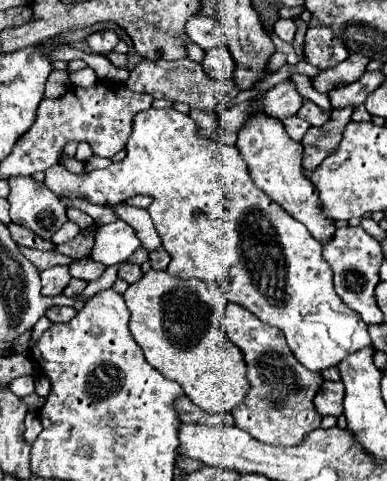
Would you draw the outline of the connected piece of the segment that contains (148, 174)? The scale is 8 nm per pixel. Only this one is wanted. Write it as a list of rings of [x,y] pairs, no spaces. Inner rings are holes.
[[[149,108],[145,112],[139,112],[135,118],[133,118],[133,132],[127,140],[127,156],[123,162],[117,162],[117,164],[111,164],[103,170],[93,170],[93,172],[87,172],[85,176],[77,176],[73,172],[69,172],[67,168],[61,168],[59,164],[51,166],[45,170],[45,186],[49,190],[53,190],[55,194],[61,194],[61,192],[81,192],[83,196],[87,196],[87,200],[91,204],[117,204],[117,202],[125,202],[129,198],[137,195],[146,195],[153,198],[151,206],[149,206],[149,214],[153,218],[153,224],[161,236],[161,242],[163,242],[163,248],[169,252],[171,256],[171,262],[167,266],[167,272],[169,274],[175,274],[179,278],[199,278],[203,282],[213,282],[217,284],[223,294],[227,296],[229,302],[233,304],[239,304],[243,308],[247,308],[251,314],[255,314],[261,322],[269,324],[269,326],[275,326],[279,328],[283,334],[285,334],[285,340],[291,348],[291,352],[295,354],[295,358],[307,368],[307,370],[313,370],[313,372],[321,372],[325,368],[331,368],[331,366],[337,366],[343,358],[347,358],[349,354],[365,348],[365,346],[371,346],[371,340],[369,340],[369,334],[367,334],[367,324],[361,320],[361,316],[357,316],[357,312],[349,310],[341,300],[339,296],[335,294],[335,288],[333,288],[333,272],[329,268],[329,264],[323,260],[323,246],[309,234],[309,230],[299,222],[295,220],[293,216],[289,216],[277,202],[273,202],[269,196],[265,196],[265,192],[261,188],[255,186],[255,182],[251,180],[249,176],[249,170],[247,170],[247,164],[241,160],[239,156],[239,150],[235,146],[229,146],[229,144],[223,144],[219,140],[209,140],[205,136],[201,136],[197,124],[191,120],[189,114],[181,114],[177,112],[175,108],[163,108],[163,110],[157,110],[157,108]]]

